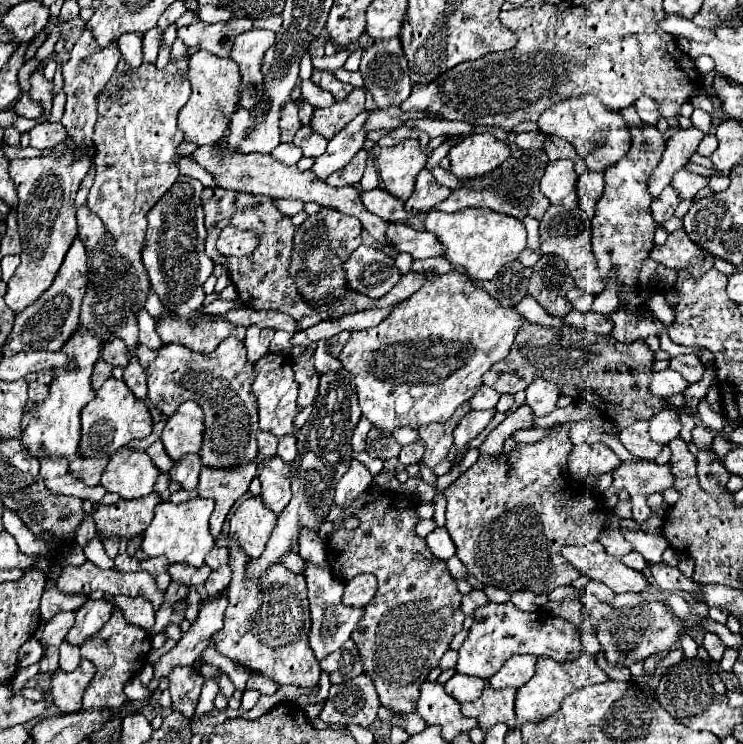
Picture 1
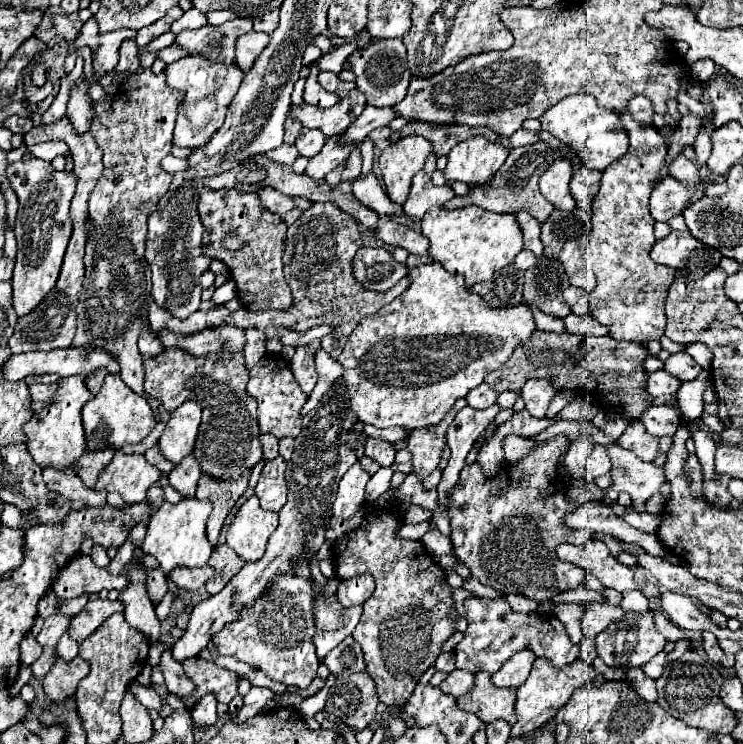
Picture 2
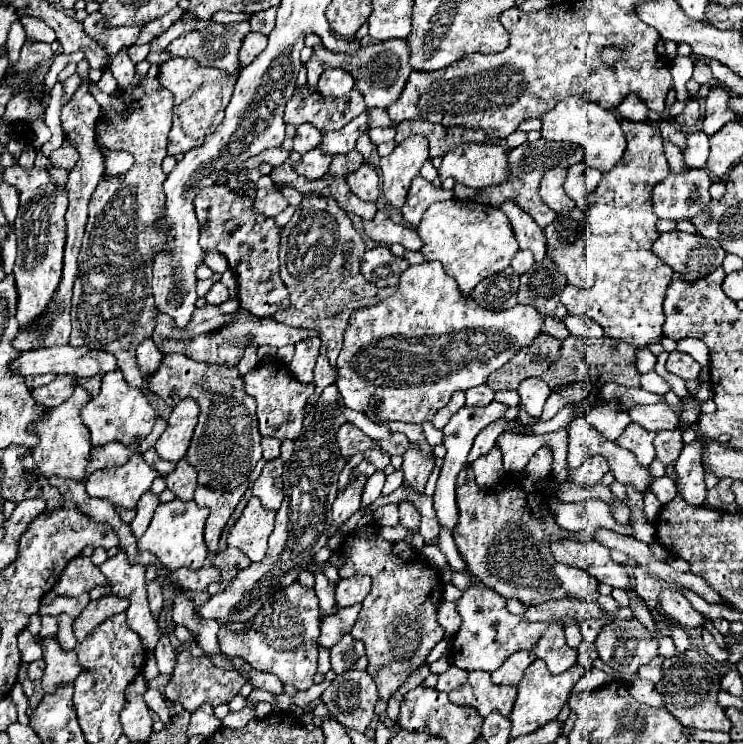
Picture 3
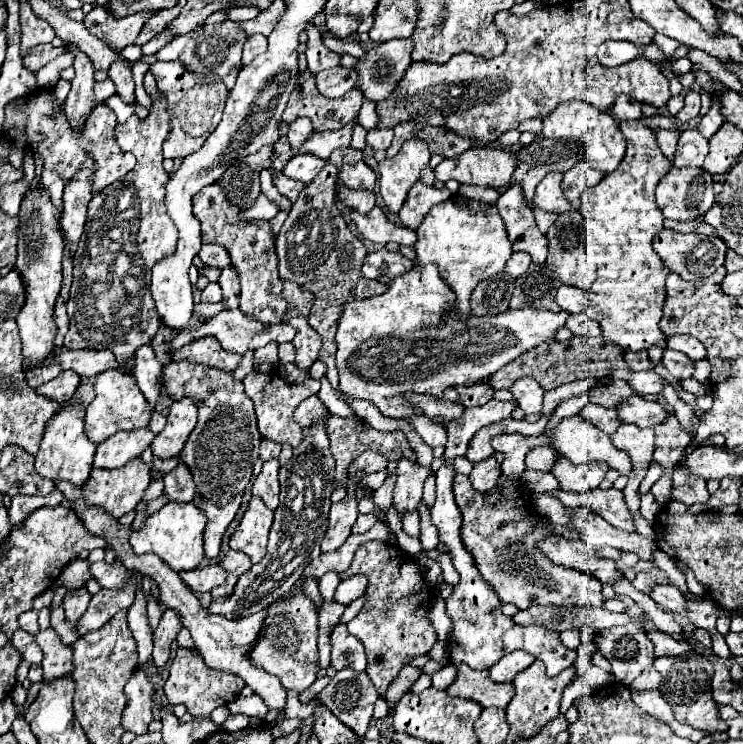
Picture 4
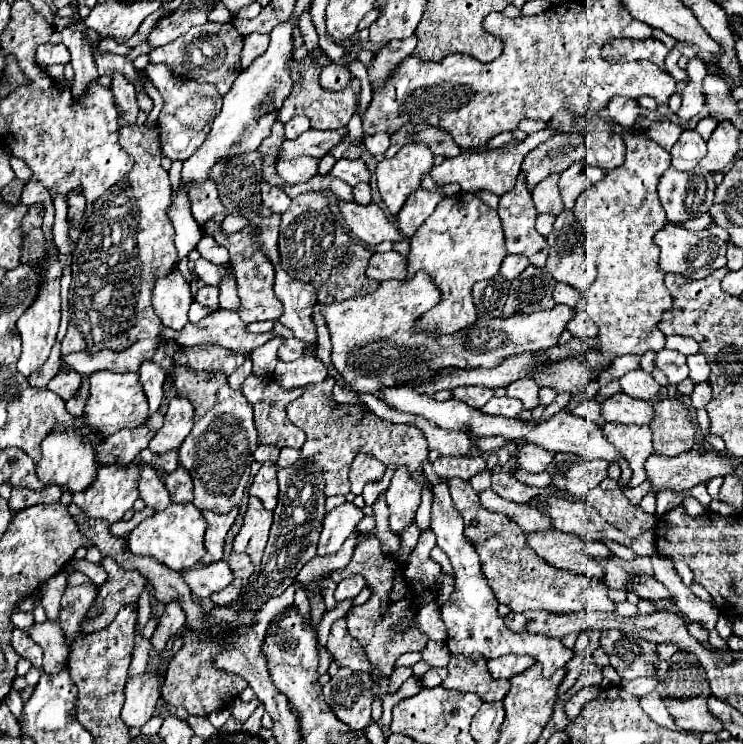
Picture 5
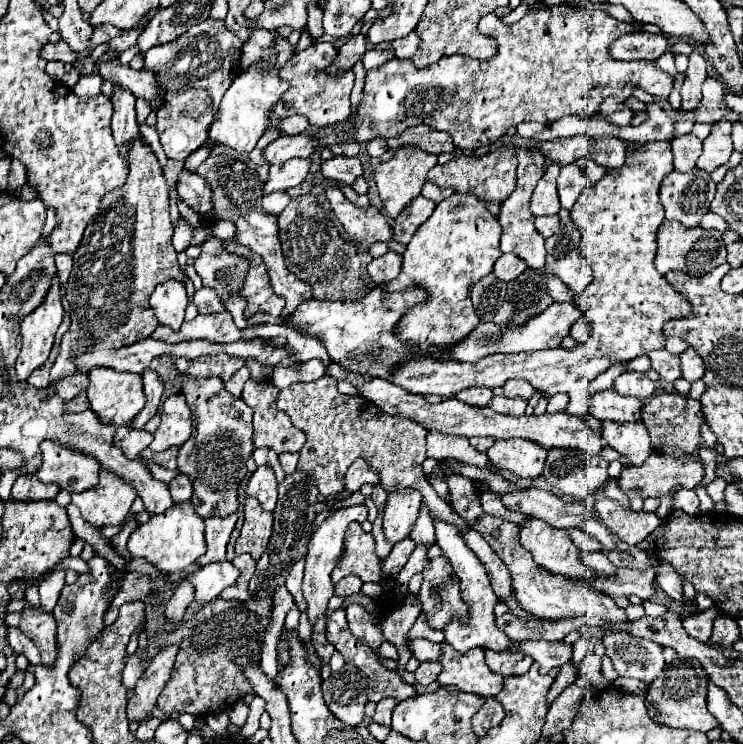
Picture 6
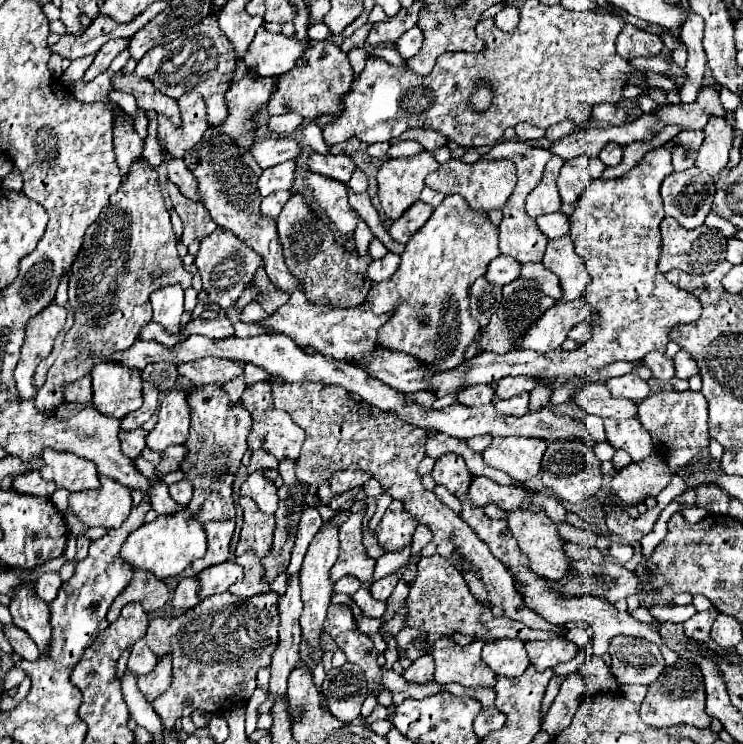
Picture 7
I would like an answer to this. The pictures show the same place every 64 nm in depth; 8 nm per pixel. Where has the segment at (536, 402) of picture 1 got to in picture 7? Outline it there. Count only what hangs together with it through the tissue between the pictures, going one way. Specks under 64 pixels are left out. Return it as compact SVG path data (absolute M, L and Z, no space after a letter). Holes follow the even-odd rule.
M508 376L502 378L496 386L496 396L498 398L512 398L516 394L522 392L530 392L536 386L536 380L528 378L528 376Z

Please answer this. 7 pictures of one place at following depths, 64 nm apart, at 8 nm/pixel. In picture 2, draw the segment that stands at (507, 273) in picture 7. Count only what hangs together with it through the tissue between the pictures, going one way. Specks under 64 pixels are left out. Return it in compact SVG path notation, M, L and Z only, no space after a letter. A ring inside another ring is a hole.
M522 250L514 260L516 268L520 268L520 270L528 270L530 266L534 266L534 262L536 262L536 256L530 250Z

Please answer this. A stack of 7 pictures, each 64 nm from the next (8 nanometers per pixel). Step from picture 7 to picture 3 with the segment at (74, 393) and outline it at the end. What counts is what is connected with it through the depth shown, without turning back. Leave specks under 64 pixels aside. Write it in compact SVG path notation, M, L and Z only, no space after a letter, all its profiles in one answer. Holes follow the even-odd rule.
M56 376L54 382L32 388L30 392L36 404L40 404L42 408L56 408L72 394L72 384L74 384L74 376Z

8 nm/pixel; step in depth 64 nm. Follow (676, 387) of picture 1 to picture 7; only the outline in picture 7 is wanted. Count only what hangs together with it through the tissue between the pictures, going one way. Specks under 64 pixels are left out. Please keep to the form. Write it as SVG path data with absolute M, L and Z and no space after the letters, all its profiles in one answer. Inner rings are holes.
M636 372L618 376L618 378L610 378L610 380L606 382L606 386L610 388L612 396L624 396L624 398L630 398L630 400L634 400L634 402L642 402L642 400L648 398L648 394L650 394L648 382L642 380Z

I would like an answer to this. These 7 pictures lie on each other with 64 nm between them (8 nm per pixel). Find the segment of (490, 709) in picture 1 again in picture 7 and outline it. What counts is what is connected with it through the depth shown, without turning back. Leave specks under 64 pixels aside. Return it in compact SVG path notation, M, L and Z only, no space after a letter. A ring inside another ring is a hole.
M442 636L440 640L436 640L430 646L430 654L434 656L436 662L436 676L434 680L440 684L448 684L448 682L458 682L466 688L494 688L496 686L496 674L482 662L480 652L482 652L484 642L476 642L476 644L468 644L468 648L456 648L456 644L452 644L452 640L448 640L448 636Z

